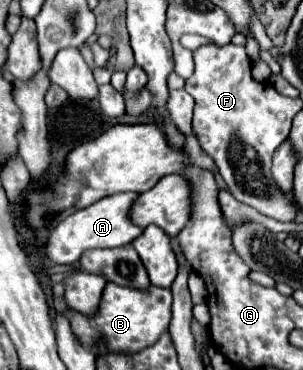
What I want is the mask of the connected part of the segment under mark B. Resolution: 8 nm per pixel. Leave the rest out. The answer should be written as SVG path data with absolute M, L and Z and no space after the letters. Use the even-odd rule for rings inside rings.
M108 282L92 318L76 310L64 310L64 316L72 326L74 338L92 354L98 354L98 344L104 344L112 354L136 354L146 346L152 346L160 338L160 334L168 330L172 318L170 306L172 292L168 288L150 286L150 290L144 292Z

